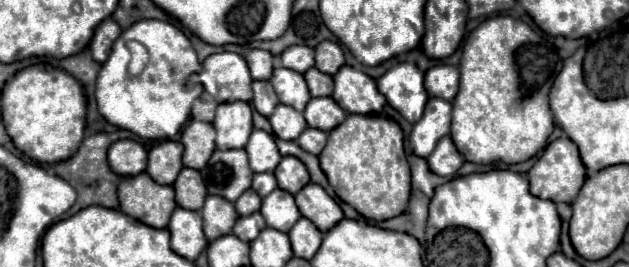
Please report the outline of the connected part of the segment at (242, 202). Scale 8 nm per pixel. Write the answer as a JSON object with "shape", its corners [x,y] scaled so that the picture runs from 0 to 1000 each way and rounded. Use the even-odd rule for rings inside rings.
{"shape":[[[391,712],[391,719],[372,757],[372,772],[375,772],[375,794],[378,794],[382,809],[394,809],[394,801],[404,801],[404,794],[413,787],[417,742],[413,742],[407,719]]]}

